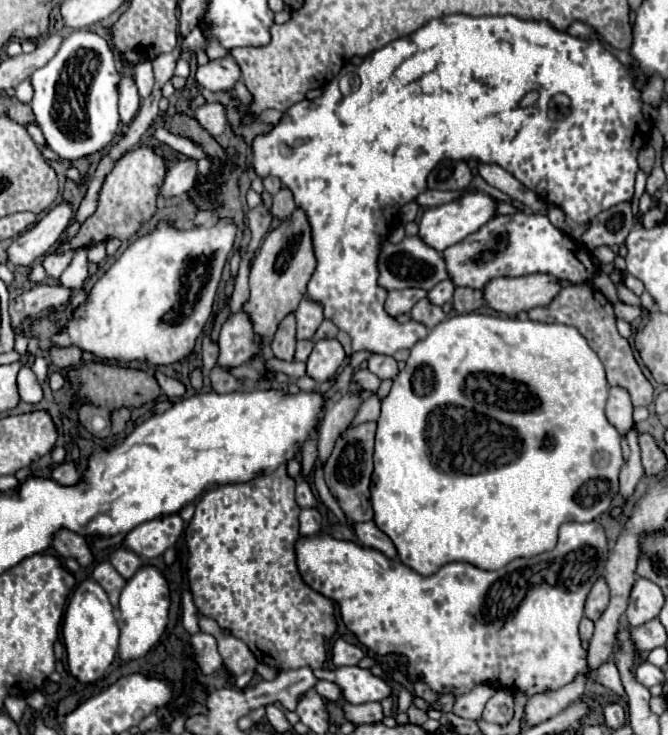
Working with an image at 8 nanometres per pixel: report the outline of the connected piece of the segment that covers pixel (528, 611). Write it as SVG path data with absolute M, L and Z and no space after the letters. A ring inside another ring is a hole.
M597 521L563 523L559 529L559 543L553 551L535 557L519 557L497 571L485 571L469 563L447 563L435 575L421 577L399 559L389 559L377 549L335 539L325 533L299 537L293 549L303 581L313 591L339 603L341 619L359 643L379 657L407 657L407 673L423 681L437 695L451 693L457 699L481 683L495 683L503 689L533 697L537 693L557 691L575 681L577 675L585 675L587 681L601 683L625 699L613 661L591 669L579 637L579 621L583 619L587 593L603 575L609 559L607 537Z

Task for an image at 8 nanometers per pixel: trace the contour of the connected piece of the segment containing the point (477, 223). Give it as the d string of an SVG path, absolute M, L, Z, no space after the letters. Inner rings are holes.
M467 191L461 199L445 203L441 207L431 207L425 211L419 223L419 237L435 251L445 251L447 247L463 241L467 235L479 231L491 217L495 215L495 201L493 197L481 191Z

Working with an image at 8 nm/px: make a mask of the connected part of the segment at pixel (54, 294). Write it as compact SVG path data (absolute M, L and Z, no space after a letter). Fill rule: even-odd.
M35 285L31 291L21 293L9 303L9 315L11 315L11 327L17 329L23 325L23 321L37 317L39 313L47 309L55 309L59 305L67 305L71 295L71 289L63 285Z

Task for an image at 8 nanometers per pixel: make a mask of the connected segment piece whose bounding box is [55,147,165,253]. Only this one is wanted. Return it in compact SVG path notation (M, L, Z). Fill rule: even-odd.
M137 147L125 153L103 179L97 211L81 223L75 237L71 237L67 243L59 243L55 253L65 253L79 247L91 247L95 243L103 243L113 237L121 241L131 239L143 227L143 223L147 223L157 211L155 197L159 193L159 183L163 183L163 171L165 171L165 161L155 153L155 149Z

